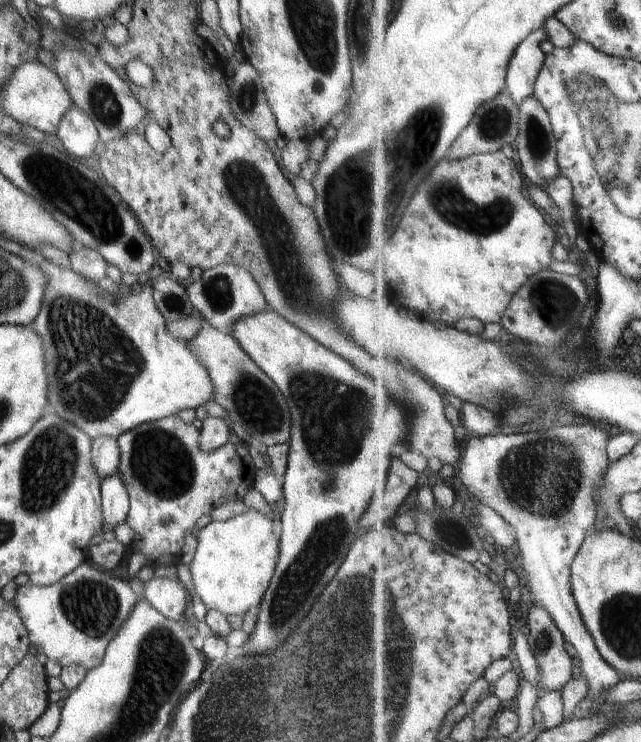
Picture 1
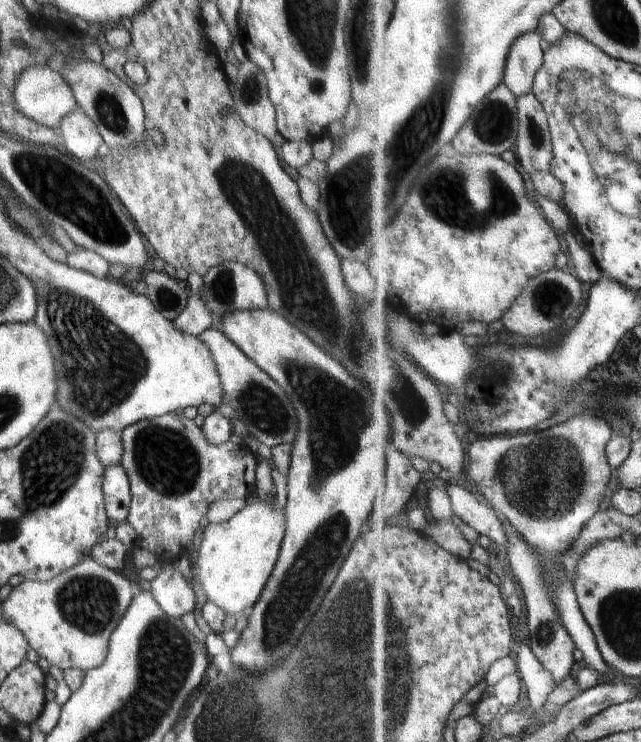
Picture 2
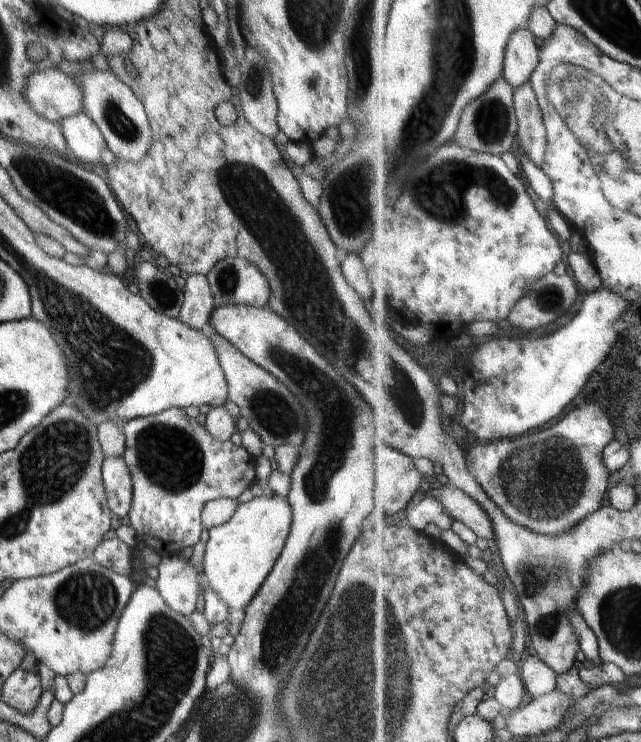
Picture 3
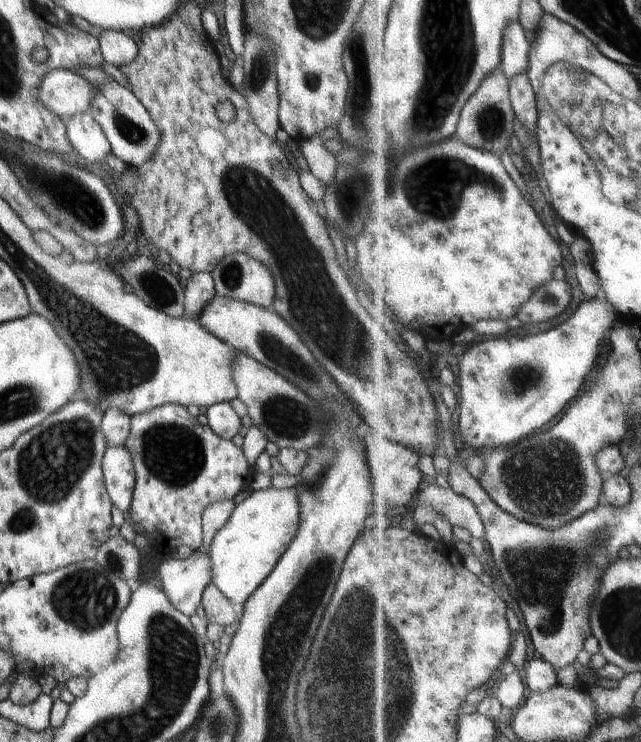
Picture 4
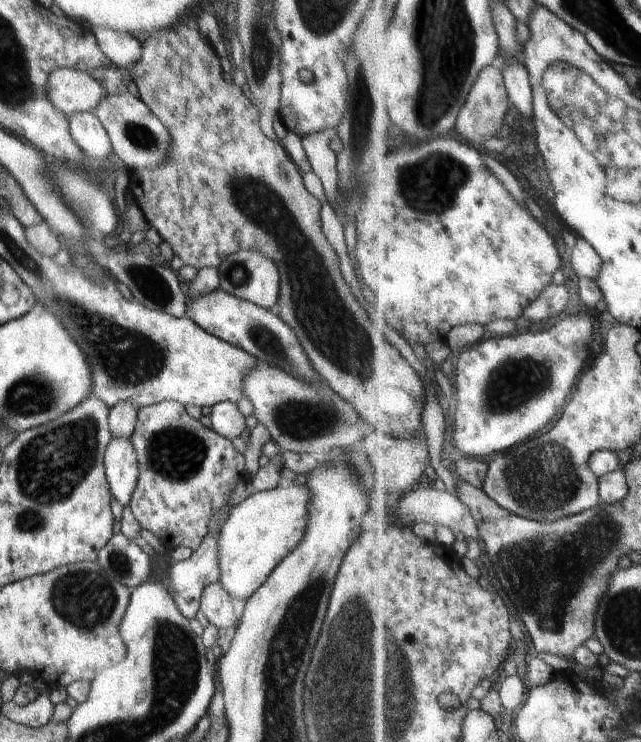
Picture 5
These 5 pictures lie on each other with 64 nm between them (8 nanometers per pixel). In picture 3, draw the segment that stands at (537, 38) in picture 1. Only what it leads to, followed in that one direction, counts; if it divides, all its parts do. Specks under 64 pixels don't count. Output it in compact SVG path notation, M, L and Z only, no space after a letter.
M520 28L506 50L504 77L518 90L532 80L532 74L540 66L540 46L536 34L529 28Z

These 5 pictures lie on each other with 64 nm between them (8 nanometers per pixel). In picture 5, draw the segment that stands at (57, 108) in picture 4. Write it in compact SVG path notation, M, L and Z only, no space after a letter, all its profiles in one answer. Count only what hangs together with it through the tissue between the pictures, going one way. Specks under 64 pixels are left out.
M62 67L48 76L48 100L66 117L91 112L105 96L106 90L89 73Z

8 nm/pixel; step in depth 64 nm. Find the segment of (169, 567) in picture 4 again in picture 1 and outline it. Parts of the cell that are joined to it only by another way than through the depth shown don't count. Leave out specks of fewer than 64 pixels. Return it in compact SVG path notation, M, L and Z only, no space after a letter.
M173 572L159 573L154 579L145 582L142 596L144 600L168 620L181 621L188 608L186 588Z

